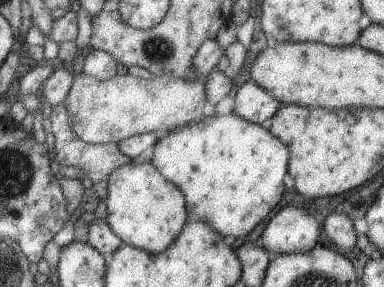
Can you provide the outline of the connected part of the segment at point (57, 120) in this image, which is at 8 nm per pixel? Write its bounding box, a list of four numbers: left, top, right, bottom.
[49,103,132,200]

